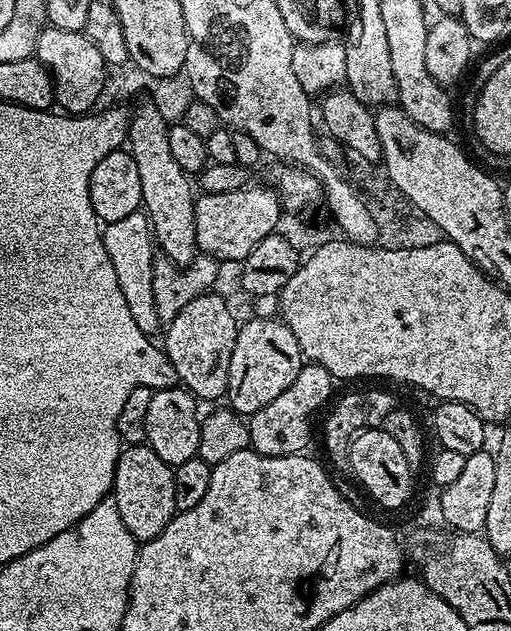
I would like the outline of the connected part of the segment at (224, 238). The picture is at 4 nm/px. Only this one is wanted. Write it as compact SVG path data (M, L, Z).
M249 183L243 189L229 193L200 193L194 207L196 247L201 254L215 257L220 263L243 263L254 247L277 230L283 208L275 190L269 186L254 187Z

